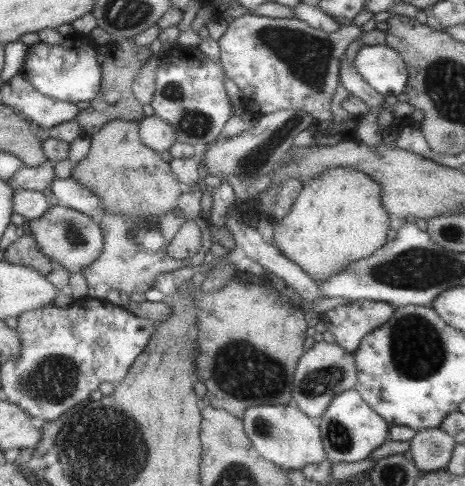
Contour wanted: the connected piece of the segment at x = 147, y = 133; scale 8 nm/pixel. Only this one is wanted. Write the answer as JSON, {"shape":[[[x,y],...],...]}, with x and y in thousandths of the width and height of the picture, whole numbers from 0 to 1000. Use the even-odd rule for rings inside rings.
{"shape":[[[335,237],[314,241],[299,251],[303,290],[312,300],[355,317],[381,292],[376,261]]]}

